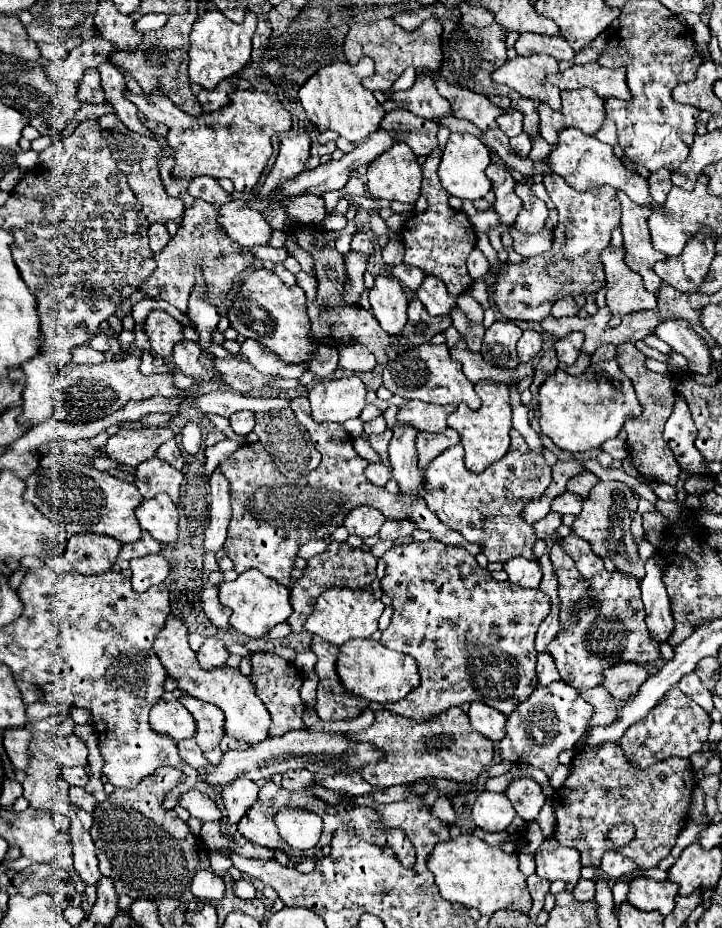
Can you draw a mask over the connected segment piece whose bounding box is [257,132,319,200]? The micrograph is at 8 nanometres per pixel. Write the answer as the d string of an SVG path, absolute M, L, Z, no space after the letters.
M299 132L291 138L279 138L279 156L265 184L257 192L257 198L265 200L273 192L273 188L277 188L277 182L285 178L295 178L299 172L319 166L319 158L311 156L309 144L311 144L309 132Z

